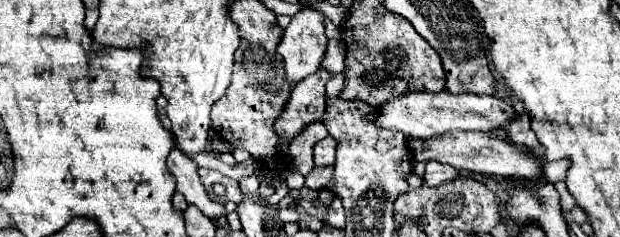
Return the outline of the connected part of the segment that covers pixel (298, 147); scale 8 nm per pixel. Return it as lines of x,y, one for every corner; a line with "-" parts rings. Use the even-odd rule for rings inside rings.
314,122
312,126
306,126
300,136
296,136
288,148
288,162
286,164
290,170
300,172
300,174
308,174
314,168
314,160
312,160
312,150
314,144
322,138
328,136
328,130
324,130
324,124
320,126
320,122

